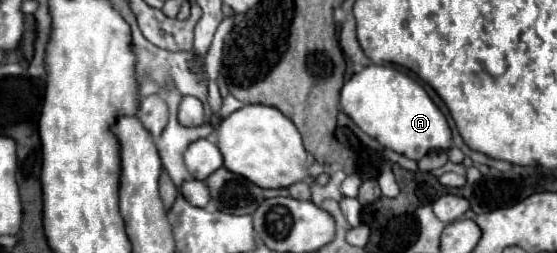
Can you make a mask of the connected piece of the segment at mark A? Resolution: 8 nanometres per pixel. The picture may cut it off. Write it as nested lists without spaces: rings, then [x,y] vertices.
[[[367,65],[355,73],[341,89],[341,107],[361,131],[405,157],[419,161],[429,151],[451,147],[451,129],[445,115],[419,83],[391,67]]]

